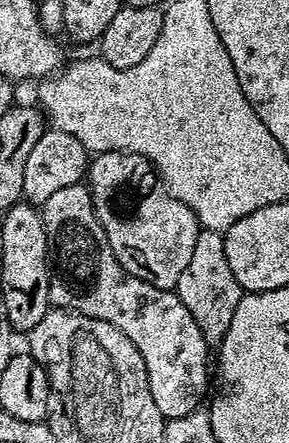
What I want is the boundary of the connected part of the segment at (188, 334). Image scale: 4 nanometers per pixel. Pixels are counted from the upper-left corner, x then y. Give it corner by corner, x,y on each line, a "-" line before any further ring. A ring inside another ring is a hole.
103,250
103,266
99,266
99,282
95,282
95,290
91,290
87,298
83,298
83,308
80,313
113,324
118,330
125,332
125,336
129,336
133,344
137,344
137,352
141,352
145,360
149,376
149,392
153,392
153,401
156,402
157,408
161,408
164,420
189,416
189,412
198,410
204,405
209,394
209,386
207,390
209,343
205,340
201,328
197,328
197,320
193,320
189,308
181,304
179,295
174,290
162,290
133,276
115,259
114,252
107,254
107,250

